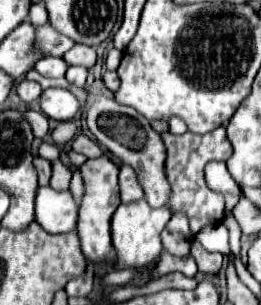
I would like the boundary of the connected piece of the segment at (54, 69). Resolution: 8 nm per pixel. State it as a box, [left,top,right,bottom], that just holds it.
[35,58,67,78]

